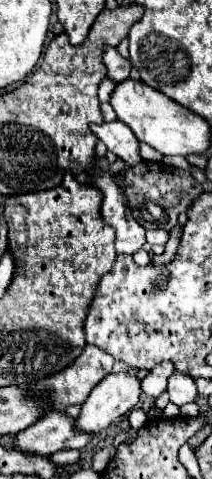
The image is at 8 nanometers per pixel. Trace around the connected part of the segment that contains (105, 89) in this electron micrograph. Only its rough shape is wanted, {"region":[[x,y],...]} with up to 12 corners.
{"region":[[104,77],[98,87],[98,97],[102,103],[110,99],[116,83]]}

